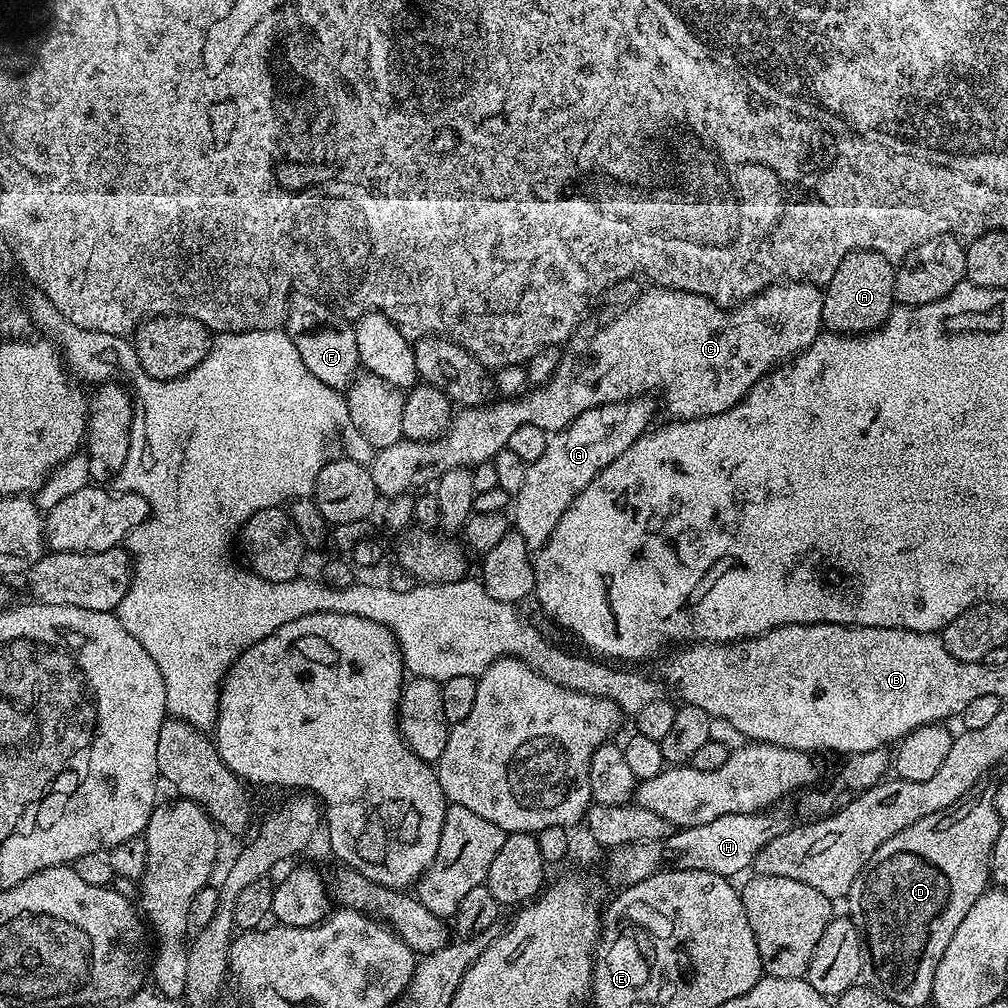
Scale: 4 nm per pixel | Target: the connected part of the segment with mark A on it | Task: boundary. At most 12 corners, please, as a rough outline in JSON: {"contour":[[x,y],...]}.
{"contour":[[851,252],[823,289],[822,325],[837,334],[882,327],[896,268]]}

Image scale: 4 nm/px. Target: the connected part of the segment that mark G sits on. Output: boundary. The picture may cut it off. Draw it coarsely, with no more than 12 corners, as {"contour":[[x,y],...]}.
{"contour":[[651,395],[603,404],[549,435],[510,520],[528,549],[649,431]]}

